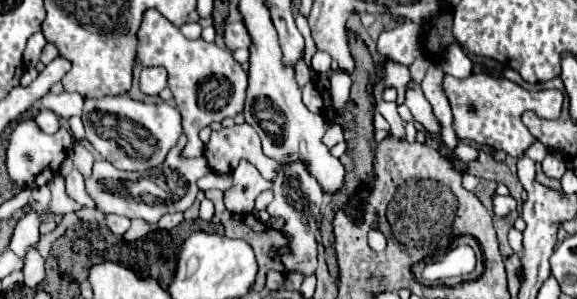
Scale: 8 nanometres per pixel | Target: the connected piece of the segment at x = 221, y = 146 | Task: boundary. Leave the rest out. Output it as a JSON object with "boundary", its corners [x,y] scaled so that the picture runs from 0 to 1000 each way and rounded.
{"boundary":[[[432,415],[369,441],[366,468],[355,482],[355,528],[366,562],[383,582],[407,569],[414,535],[432,535],[466,609],[477,602],[484,562],[480,542],[452,508],[449,448]]]}

